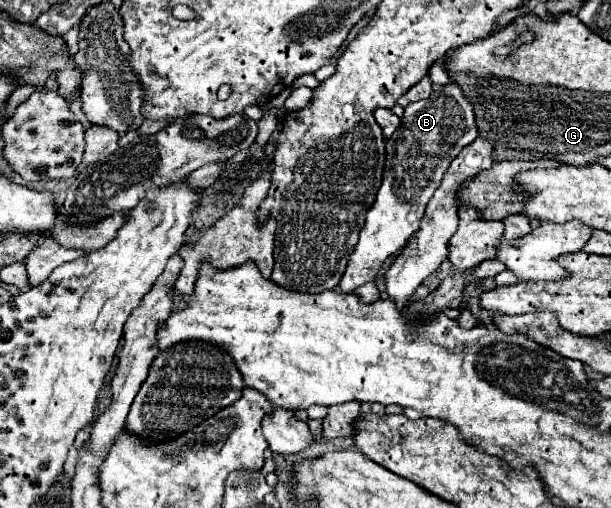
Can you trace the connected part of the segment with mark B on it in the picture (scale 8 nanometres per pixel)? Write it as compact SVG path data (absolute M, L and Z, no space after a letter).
M449 82L439 92L433 92L427 100L413 102L405 108L401 116L401 126L387 140L387 162L383 172L383 184L377 192L375 204L371 206L365 226L359 234L359 242L349 256L347 270L337 286L339 292L353 292L355 288L373 282L379 274L383 262L399 252L413 232L417 232L419 222L425 214L425 206L433 196L433 190L441 184L449 162L461 152L463 146L479 136L473 108L463 96L457 84Z

